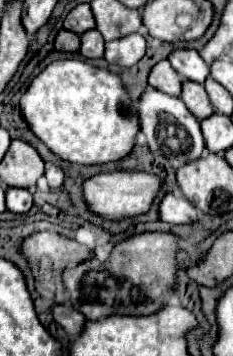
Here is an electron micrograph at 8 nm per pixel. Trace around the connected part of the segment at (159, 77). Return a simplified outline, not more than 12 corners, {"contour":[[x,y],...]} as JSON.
{"contour":[[167,60],[151,68],[149,84],[171,96],[181,94],[181,76]]}

